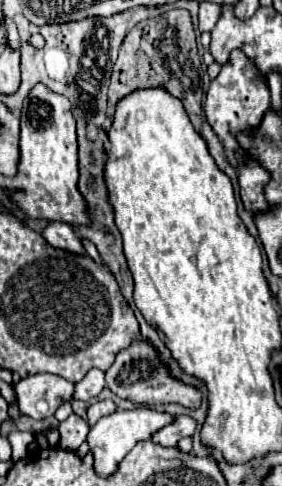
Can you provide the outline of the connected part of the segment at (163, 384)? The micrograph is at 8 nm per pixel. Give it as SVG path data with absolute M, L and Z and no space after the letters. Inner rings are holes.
M141 339L117 355L115 363L105 373L105 381L107 381L107 387L121 399L129 399L145 407L163 405L163 403L179 403L187 409L197 409L201 405L201 393L195 387L189 387L189 385L183 385L181 381L171 379L167 369L161 365L155 349Z

